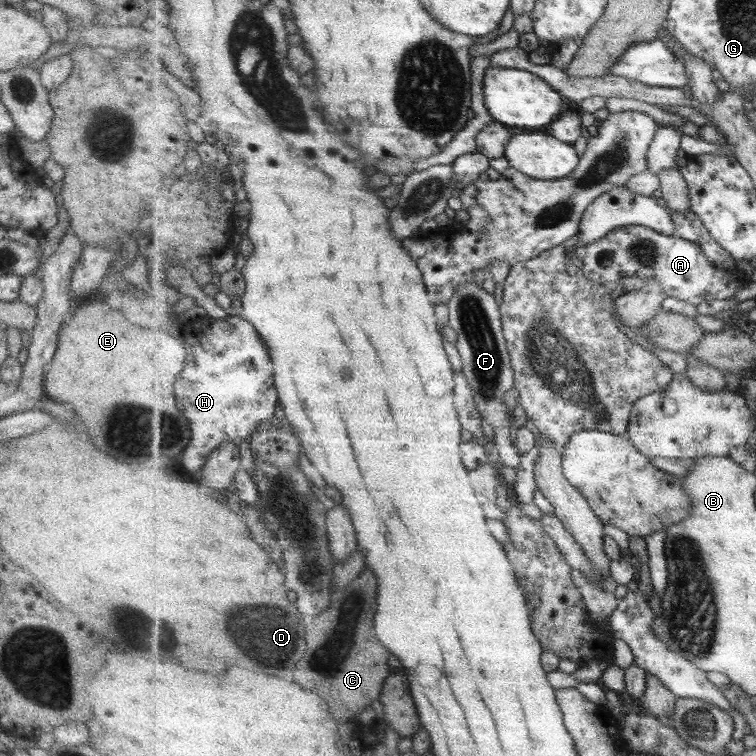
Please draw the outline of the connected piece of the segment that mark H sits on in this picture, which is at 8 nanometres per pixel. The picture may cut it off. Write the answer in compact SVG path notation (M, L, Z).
M207 315L207 322L211 324L207 336L191 338L189 326L183 331L182 339L189 356L175 386L178 407L190 420L192 432L192 441L175 466L198 482L202 482L201 471L217 448L227 442L241 444L261 422L275 414L280 404L274 363L255 326L242 316L216 319Z

